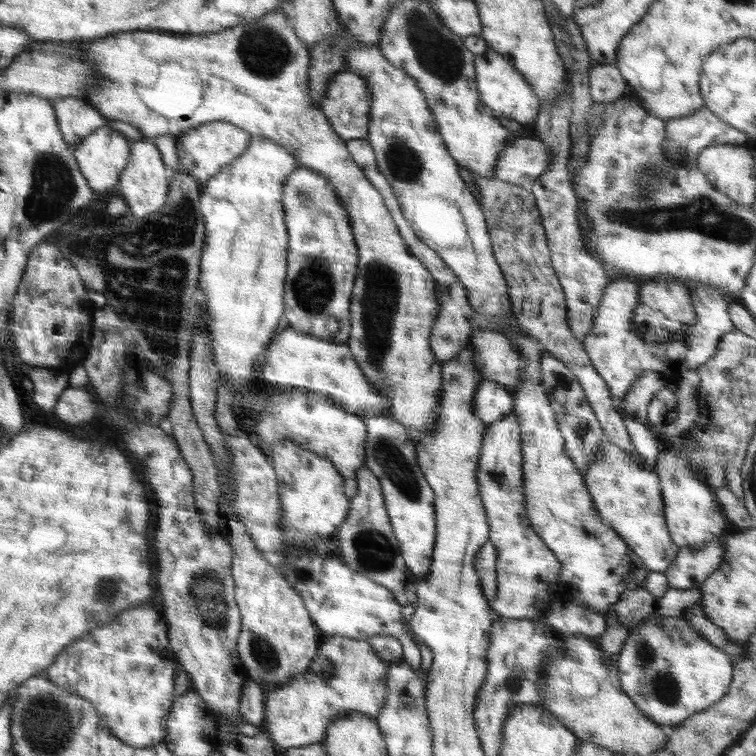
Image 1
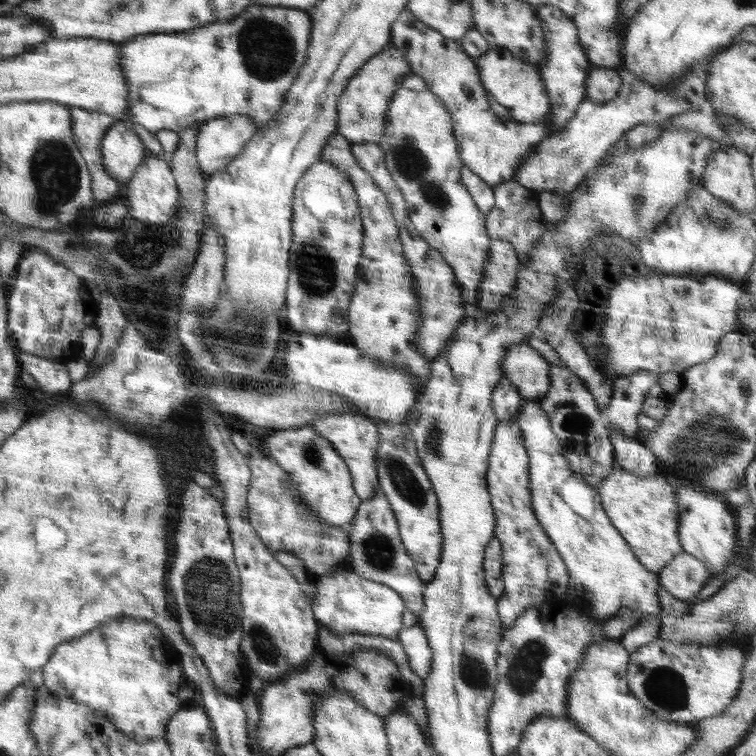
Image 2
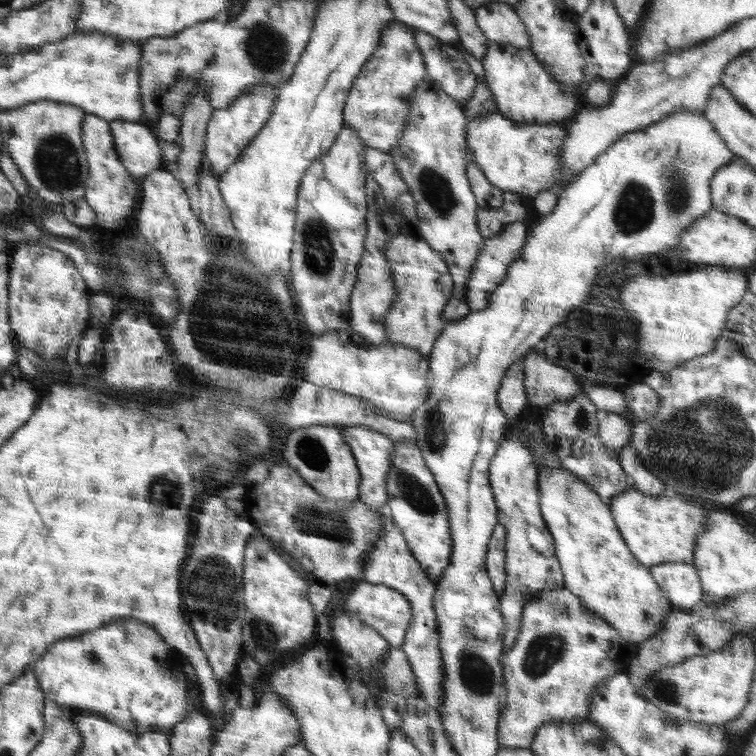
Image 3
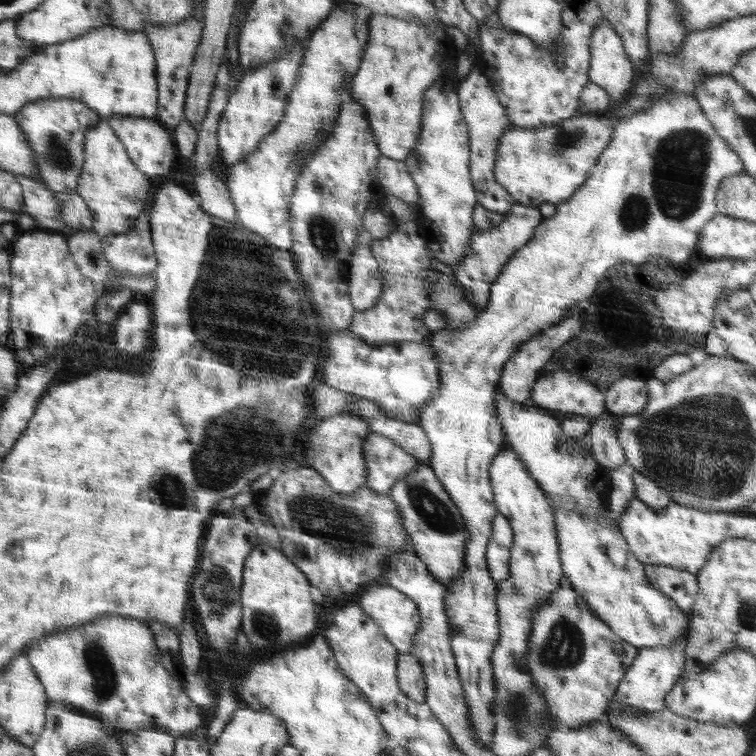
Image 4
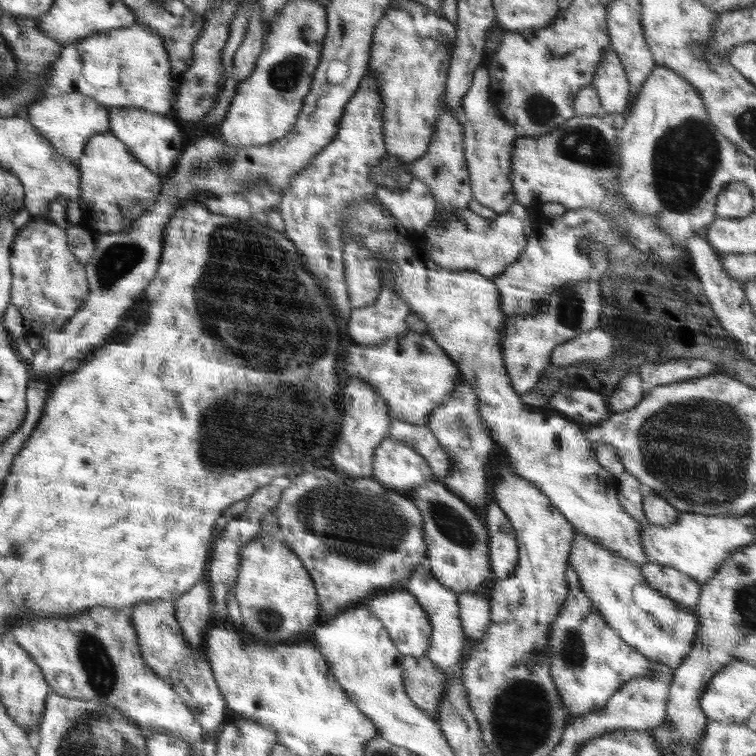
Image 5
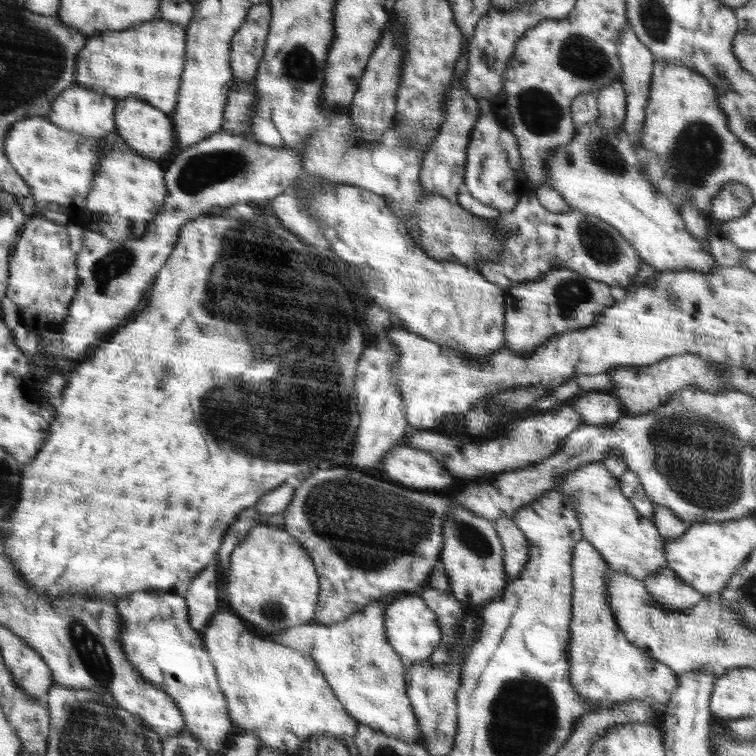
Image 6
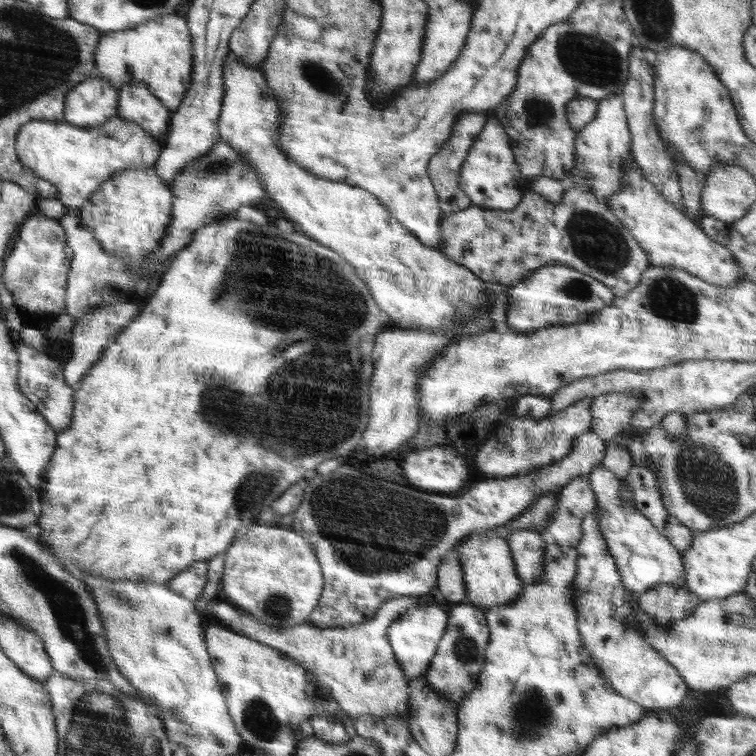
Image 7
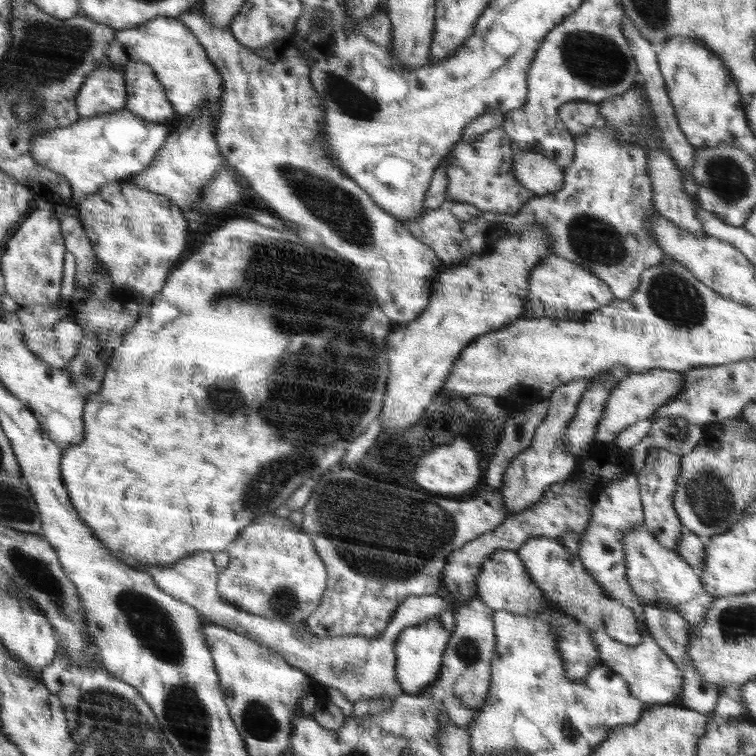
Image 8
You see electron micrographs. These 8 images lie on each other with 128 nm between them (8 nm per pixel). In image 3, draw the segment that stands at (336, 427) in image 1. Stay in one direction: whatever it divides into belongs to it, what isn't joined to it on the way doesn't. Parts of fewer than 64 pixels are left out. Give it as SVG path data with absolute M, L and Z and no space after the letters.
M347 426L343 428L343 440L350 446L359 473L359 499L372 508L381 508L387 504L386 475L393 455L394 441L385 434L364 426Z

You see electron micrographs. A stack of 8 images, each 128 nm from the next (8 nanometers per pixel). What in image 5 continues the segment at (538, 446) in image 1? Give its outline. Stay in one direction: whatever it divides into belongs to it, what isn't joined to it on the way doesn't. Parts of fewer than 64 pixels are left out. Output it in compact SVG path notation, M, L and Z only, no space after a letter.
M578 531L573 538L568 564L577 572L582 592L622 641L650 661L662 662L671 670L684 662L698 636L700 623L695 609L679 607L646 582L640 565L611 553Z

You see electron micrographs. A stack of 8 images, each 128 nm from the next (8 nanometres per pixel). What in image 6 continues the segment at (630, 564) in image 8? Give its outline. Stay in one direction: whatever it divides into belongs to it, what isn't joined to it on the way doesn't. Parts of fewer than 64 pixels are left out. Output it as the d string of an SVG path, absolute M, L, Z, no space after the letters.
M580 465L568 471L557 480L555 490L563 492L569 500L575 503L575 511L577 512L578 522L582 531L582 539L594 545L594 548L614 570L622 574L635 576L643 582L655 570L668 567L665 561L665 548L663 547L666 539L660 536L651 519L638 514L632 503L622 494L619 477L615 477L604 465Z

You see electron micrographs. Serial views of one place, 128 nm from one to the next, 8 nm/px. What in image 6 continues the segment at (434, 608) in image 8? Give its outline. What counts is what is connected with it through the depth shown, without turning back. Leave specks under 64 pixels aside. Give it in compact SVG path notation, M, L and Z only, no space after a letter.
M377 602L375 606L366 605L362 610L345 618L344 621L332 625L324 625L317 622L307 623L301 626L294 626L282 631L274 637L272 642L282 644L298 650L300 654L306 654L314 660L318 670L322 672L328 681L334 696L340 704L350 713L352 718L370 728L378 729L388 736L396 736L404 742L420 742L421 730L414 716L410 700L407 696L405 672L401 658L394 652L392 645L387 643L385 634L385 608L387 604Z

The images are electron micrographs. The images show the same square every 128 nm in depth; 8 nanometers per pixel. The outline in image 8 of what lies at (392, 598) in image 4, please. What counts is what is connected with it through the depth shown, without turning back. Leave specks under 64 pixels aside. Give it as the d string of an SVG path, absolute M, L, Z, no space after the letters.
M448 610L432 615L424 622L418 622L416 626L410 626L402 630L402 634L398 634L395 648L396 674L403 694L420 694L437 679L439 672L442 672L442 656L454 632L454 626L456 621L453 611Z

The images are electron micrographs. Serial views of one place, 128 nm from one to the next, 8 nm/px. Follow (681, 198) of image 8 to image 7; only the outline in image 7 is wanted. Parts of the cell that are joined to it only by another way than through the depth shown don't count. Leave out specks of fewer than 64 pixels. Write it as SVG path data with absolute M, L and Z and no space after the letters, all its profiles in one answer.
M632 46L629 54L629 75L622 87L620 97L623 99L623 109L627 118L627 125L631 134L632 156L634 162L642 170L642 176L667 200L674 208L684 214L682 207L682 193L679 175L673 159L666 153L666 144L660 138L653 119L654 79L649 67L649 58L645 57L640 47Z

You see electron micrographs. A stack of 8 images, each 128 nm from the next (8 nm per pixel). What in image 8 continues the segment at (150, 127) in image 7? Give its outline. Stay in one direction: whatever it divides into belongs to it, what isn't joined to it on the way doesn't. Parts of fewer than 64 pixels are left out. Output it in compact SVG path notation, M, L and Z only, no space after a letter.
M133 60L125 66L125 109L149 123L166 123L178 117L151 66Z

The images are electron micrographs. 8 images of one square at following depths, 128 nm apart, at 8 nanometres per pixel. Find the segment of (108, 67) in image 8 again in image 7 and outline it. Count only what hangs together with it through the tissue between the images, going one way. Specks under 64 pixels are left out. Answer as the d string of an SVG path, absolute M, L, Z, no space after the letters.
M91 75L66 93L64 122L90 127L104 124L117 116L119 89L109 80Z

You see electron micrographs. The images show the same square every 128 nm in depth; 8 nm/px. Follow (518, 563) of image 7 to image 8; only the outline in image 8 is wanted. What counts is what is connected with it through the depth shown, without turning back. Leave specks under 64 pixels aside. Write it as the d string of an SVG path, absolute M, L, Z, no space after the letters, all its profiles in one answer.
M532 537L517 550L532 582L537 584L550 602L557 604L562 612L573 616L576 621L590 630L604 630L606 635L622 644L636 645L642 640L640 622L636 621L631 608L608 598L600 585L581 565L579 555L571 554L568 549L553 538Z

